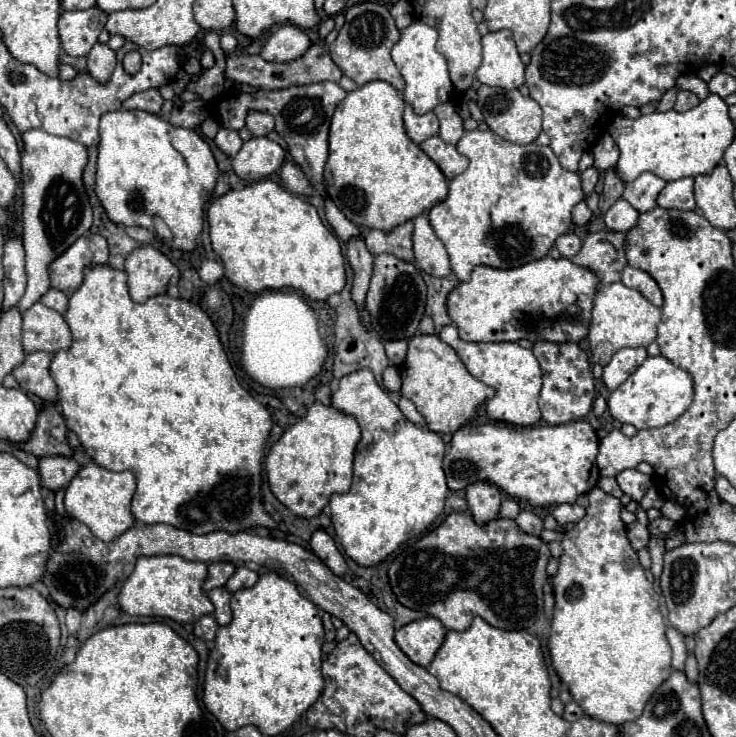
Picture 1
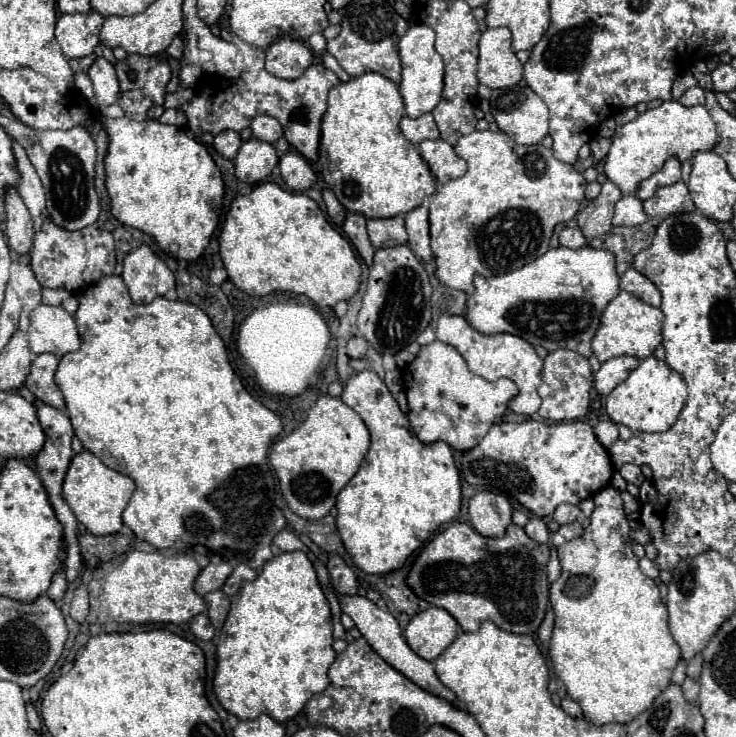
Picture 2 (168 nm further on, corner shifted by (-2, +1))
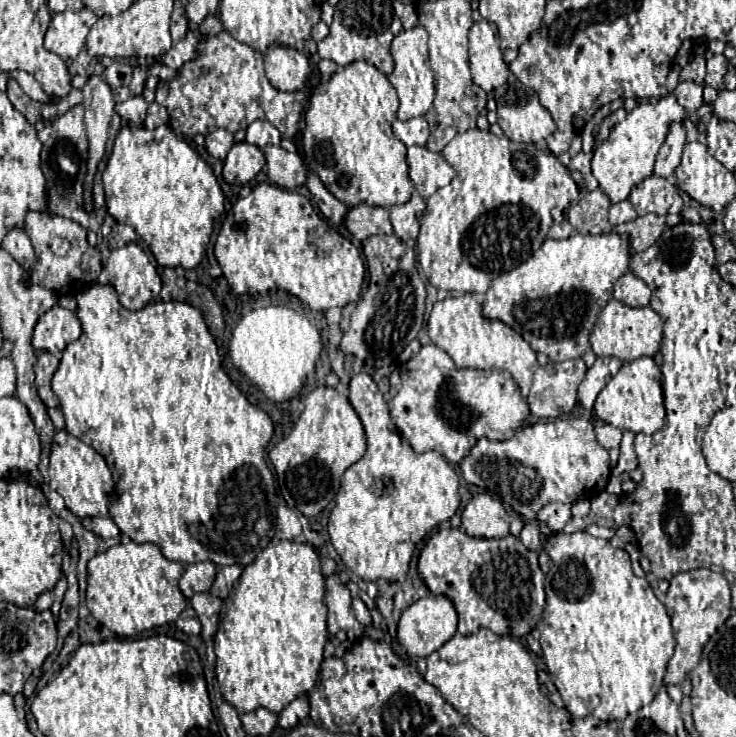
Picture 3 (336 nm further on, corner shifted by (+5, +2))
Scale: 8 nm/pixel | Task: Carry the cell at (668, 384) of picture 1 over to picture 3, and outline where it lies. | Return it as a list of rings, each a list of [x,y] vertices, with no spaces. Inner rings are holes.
[[[639,357],[635,361],[623,363],[619,373],[603,387],[593,405],[595,415],[621,431],[647,433],[653,435],[665,425],[665,397],[661,385],[661,369],[651,357]]]

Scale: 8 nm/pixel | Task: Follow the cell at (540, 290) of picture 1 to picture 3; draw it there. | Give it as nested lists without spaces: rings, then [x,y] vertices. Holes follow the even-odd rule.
[[[571,235],[567,239],[555,241],[545,239],[539,251],[535,251],[519,267],[499,275],[491,281],[489,291],[483,301],[483,315],[487,319],[499,319],[511,329],[515,329],[535,351],[541,351],[549,361],[577,359],[589,349],[589,333],[599,311],[613,299],[615,281],[627,271],[629,265],[629,241],[625,235]]]

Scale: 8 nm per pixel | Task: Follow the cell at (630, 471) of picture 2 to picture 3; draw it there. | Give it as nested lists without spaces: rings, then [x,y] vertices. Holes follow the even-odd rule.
[[[623,431],[623,441],[621,441],[621,453],[619,453],[619,461],[613,467],[613,477],[619,479],[621,473],[631,473],[633,469],[637,469],[637,457],[633,453],[633,433],[631,431]]]

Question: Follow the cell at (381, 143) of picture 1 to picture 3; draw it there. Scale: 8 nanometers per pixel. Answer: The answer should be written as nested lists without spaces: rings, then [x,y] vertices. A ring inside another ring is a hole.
[[[365,61],[341,67],[313,89],[301,135],[303,159],[331,195],[347,207],[359,203],[393,207],[407,203],[415,193],[409,179],[407,149],[391,131],[397,107],[395,87],[377,67]]]

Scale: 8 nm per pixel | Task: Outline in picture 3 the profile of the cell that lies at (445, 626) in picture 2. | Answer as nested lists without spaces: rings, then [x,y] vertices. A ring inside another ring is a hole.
[[[427,595],[415,601],[411,607],[407,607],[401,613],[397,625],[397,641],[401,643],[401,647],[409,657],[429,657],[443,643],[447,643],[455,633],[457,633],[457,613],[453,603],[443,595]]]

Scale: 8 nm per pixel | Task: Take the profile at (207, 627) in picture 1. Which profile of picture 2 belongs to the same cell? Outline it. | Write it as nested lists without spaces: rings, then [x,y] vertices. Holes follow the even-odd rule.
[[[206,612],[198,614],[194,620],[192,620],[192,632],[202,638],[202,640],[214,640],[216,638],[216,628],[210,620],[210,616]]]

